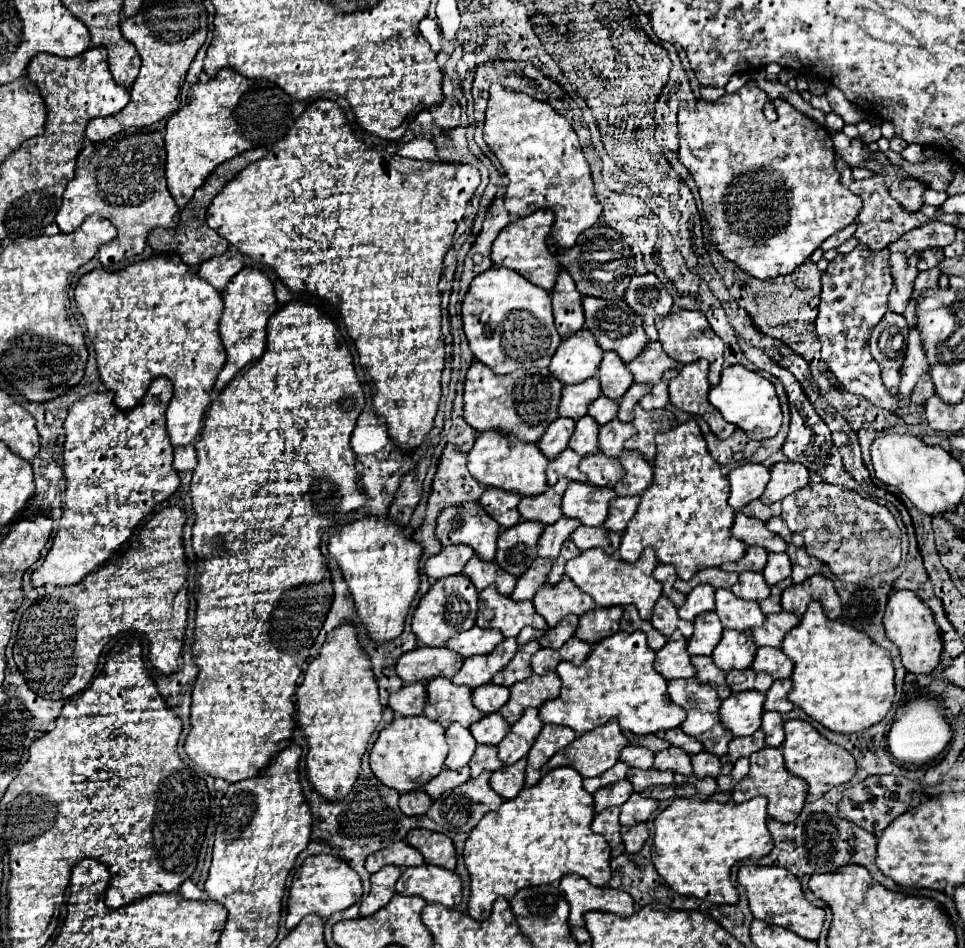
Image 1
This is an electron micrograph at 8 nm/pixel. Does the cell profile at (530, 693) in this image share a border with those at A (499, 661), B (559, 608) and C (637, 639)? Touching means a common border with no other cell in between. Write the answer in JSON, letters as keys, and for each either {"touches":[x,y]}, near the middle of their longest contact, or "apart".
{"A":"apart","B":"apart","C":{"touches":[559,692]}}

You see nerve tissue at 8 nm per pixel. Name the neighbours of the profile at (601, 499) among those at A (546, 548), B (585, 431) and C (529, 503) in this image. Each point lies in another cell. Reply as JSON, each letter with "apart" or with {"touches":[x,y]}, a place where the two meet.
{"A":{"touches":[573,517]},"B":"apart","C":{"touches":[562,497]}}

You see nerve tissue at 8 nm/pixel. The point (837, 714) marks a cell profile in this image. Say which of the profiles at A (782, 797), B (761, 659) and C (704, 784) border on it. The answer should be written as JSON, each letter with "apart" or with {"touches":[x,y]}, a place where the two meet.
{"A":"apart","B":{"touches":[789,659]},"C":"apart"}

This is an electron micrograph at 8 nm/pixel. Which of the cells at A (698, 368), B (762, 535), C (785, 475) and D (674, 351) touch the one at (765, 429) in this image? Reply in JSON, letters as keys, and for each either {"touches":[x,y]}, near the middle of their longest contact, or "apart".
{"A":{"touches":[719,411]},"B":"apart","C":"apart","D":{"touches":[720,377]}}

